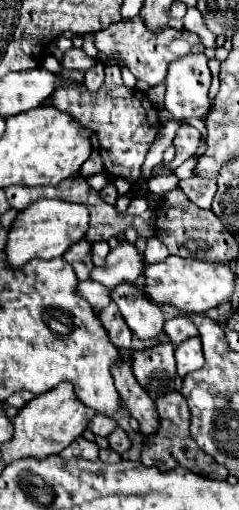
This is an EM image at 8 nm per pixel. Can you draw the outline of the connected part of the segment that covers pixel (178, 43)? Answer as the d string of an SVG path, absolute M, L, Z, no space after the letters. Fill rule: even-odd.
M135 16L131 20L121 20L111 24L109 28L101 30L95 34L95 46L99 50L99 54L103 58L111 58L113 54L119 54L127 68L135 74L135 78L145 80L149 86L161 84L167 76L167 66L185 56L185 54L193 54L193 52L203 52L205 46L201 44L199 36L187 30L173 30L167 28L165 32L159 32L157 36L149 36L149 32L145 32L145 24L141 24L141 16Z

